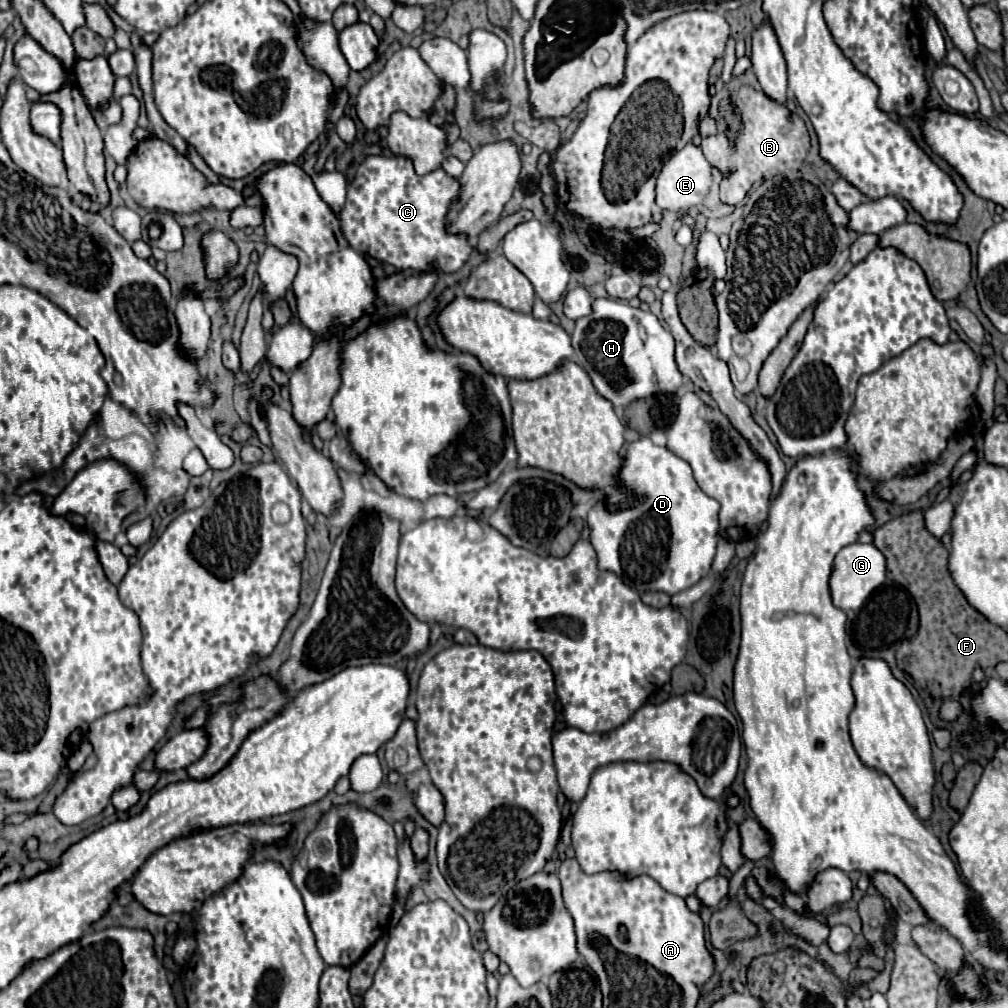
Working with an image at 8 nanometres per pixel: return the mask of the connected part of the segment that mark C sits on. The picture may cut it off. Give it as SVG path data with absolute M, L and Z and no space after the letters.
M369 156L357 168L357 176L347 188L347 202L345 208L341 210L341 230L353 250L369 254L375 260L389 262L399 270L407 268L427 270L429 266L435 264L443 274L455 272L467 262L473 250L463 234L455 236L445 232L445 214L449 210L451 200L455 200L457 196L459 196L459 182L449 178L443 170L435 170L427 176L417 176L411 160L403 156Z

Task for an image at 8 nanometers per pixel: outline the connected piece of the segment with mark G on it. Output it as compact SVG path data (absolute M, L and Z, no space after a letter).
M849 544L845 546L833 562L833 572L829 578L831 600L841 610L859 610L869 594L885 582L885 556L873 544Z

